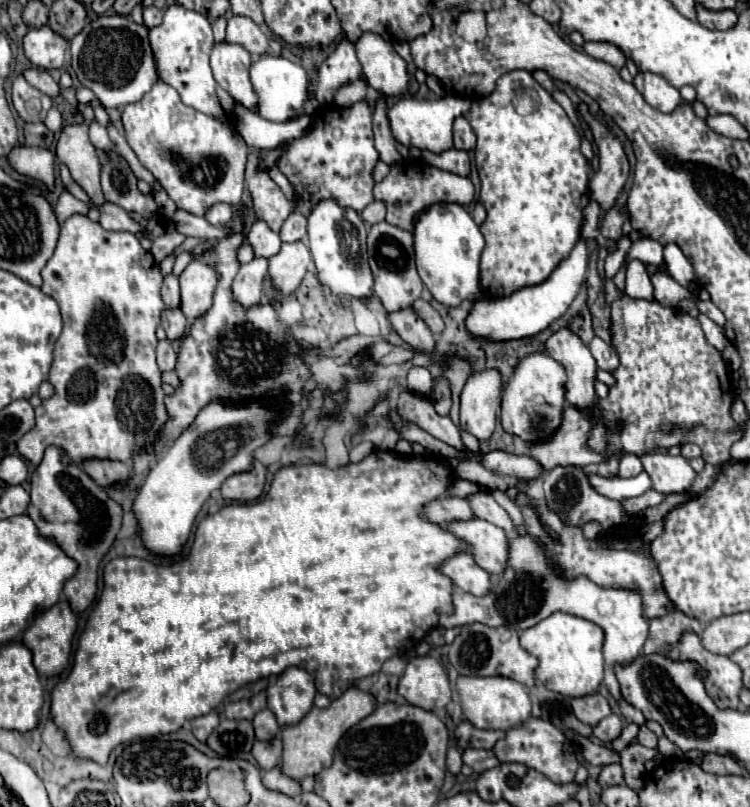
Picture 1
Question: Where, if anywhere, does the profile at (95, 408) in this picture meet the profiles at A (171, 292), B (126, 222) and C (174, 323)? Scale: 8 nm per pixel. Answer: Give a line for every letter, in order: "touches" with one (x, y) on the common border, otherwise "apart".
A: touches (160, 292)
B: touches (124, 231)
C: touches (160, 315)

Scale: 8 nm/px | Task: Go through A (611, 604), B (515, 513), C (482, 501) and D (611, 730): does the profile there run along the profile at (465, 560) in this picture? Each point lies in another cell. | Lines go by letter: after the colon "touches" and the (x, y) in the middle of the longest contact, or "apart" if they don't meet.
A: touches (473, 593)
B: apart
C: apart
D: apart

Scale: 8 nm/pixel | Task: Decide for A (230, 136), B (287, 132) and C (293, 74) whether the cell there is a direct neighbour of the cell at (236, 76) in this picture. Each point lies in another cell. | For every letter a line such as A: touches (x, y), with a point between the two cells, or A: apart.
A: apart
B: touches (244, 106)
C: touches (252, 85)

